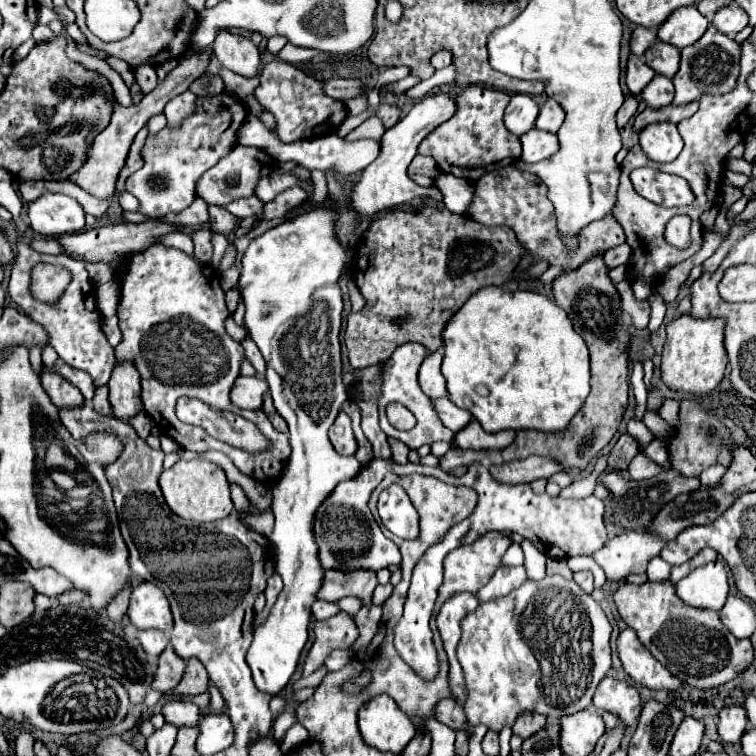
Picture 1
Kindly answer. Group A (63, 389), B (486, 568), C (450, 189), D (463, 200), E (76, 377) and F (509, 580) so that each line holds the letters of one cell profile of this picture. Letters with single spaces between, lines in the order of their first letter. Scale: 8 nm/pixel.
A
B
C D
E
F

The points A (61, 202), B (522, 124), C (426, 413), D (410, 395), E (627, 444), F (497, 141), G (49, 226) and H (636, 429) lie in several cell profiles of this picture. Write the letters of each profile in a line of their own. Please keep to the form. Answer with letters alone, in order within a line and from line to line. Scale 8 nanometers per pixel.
A G
B
C D
E
F
H

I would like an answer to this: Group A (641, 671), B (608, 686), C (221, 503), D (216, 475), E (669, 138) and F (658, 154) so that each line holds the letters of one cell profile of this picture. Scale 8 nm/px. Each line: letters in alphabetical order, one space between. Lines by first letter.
A
B
C D
E F

